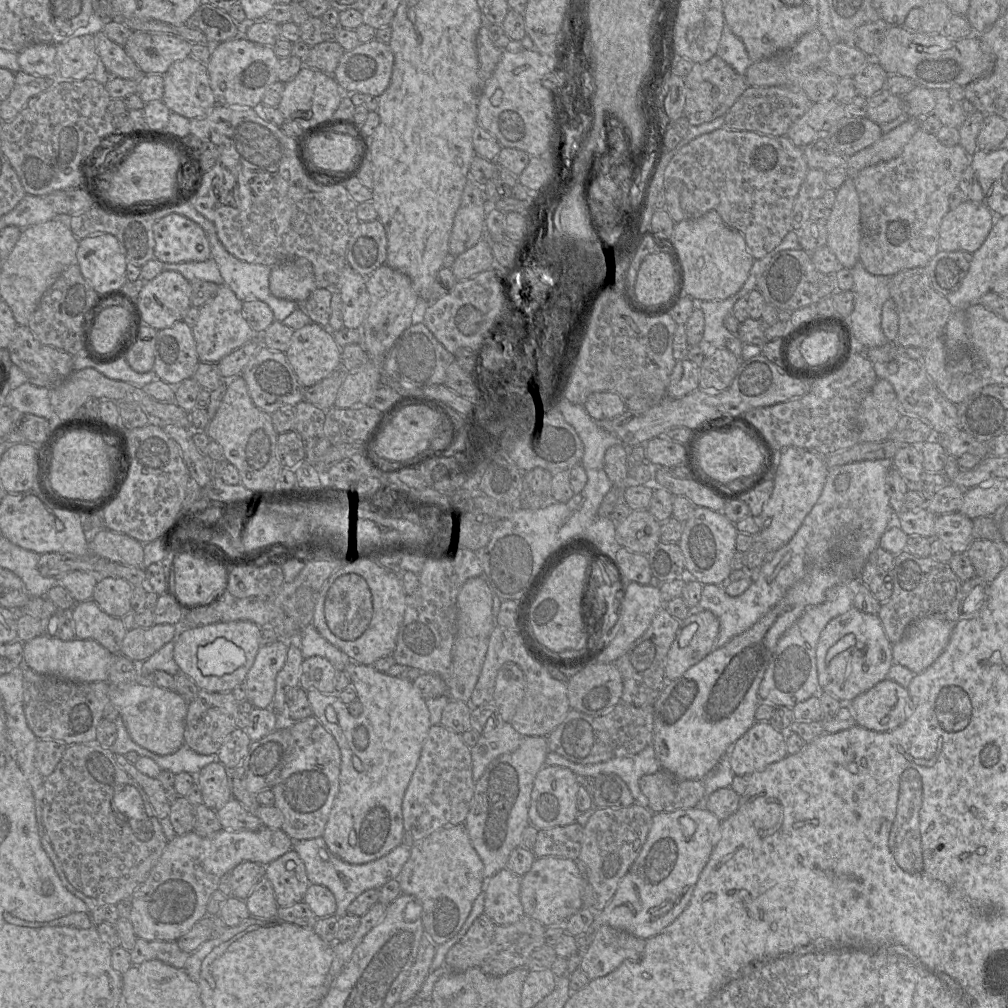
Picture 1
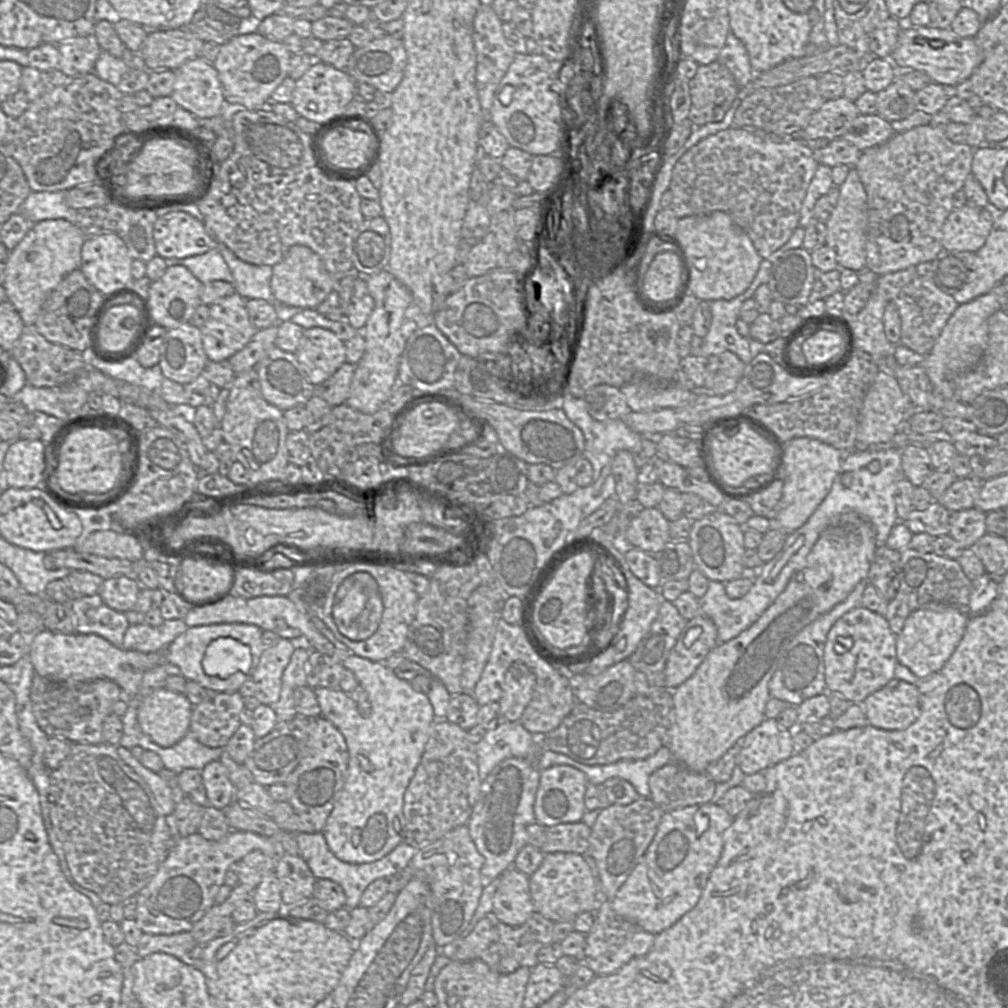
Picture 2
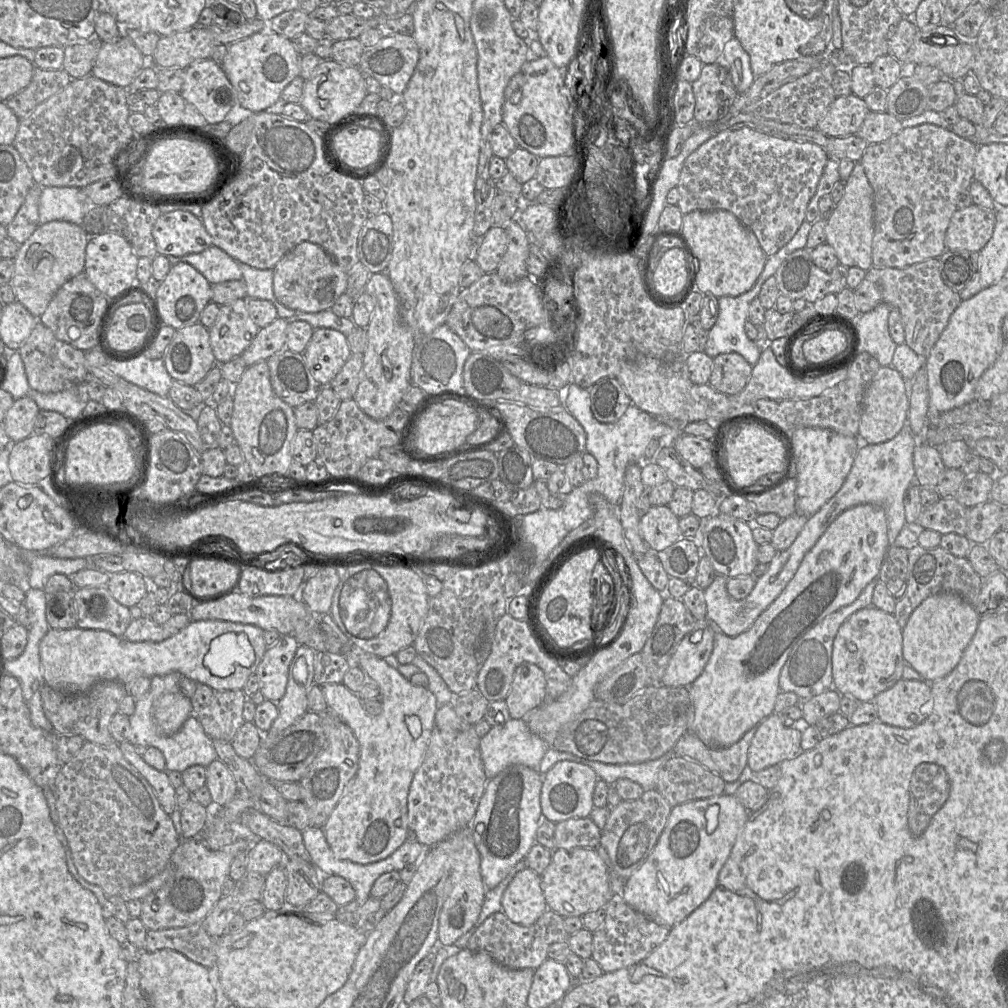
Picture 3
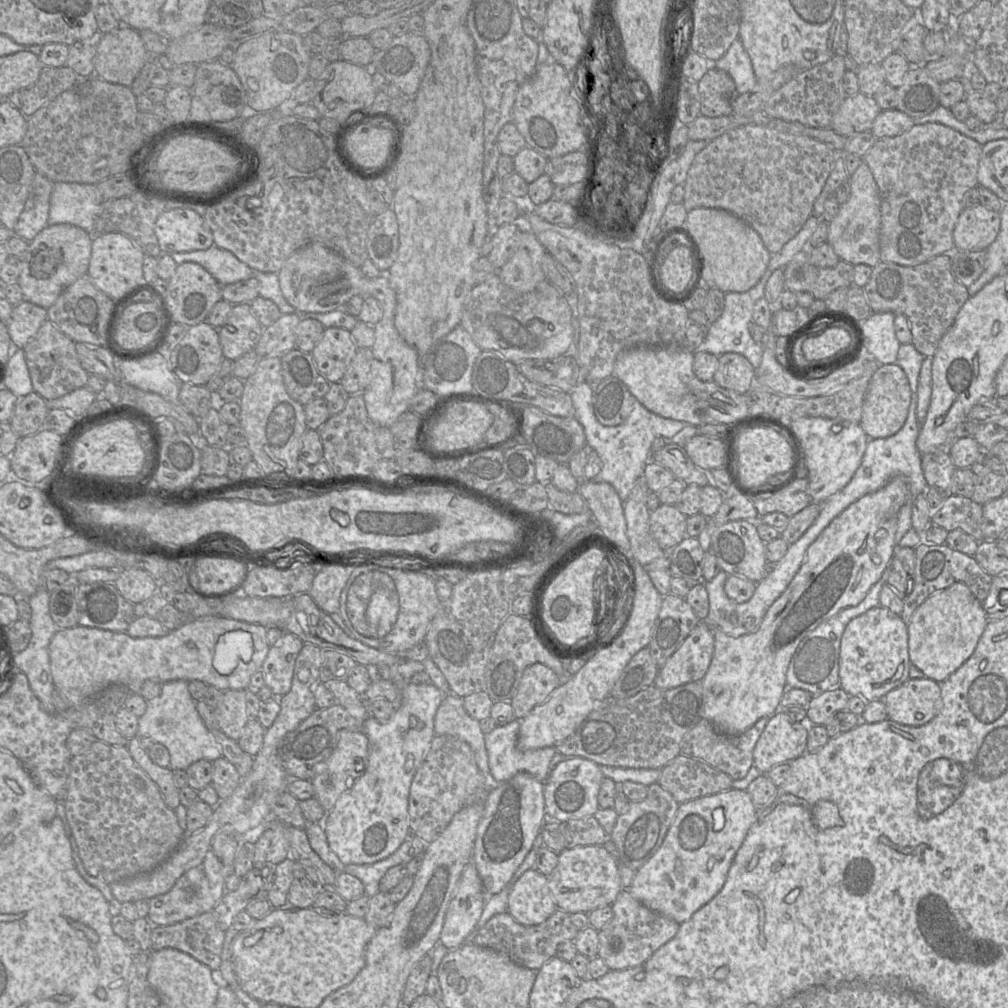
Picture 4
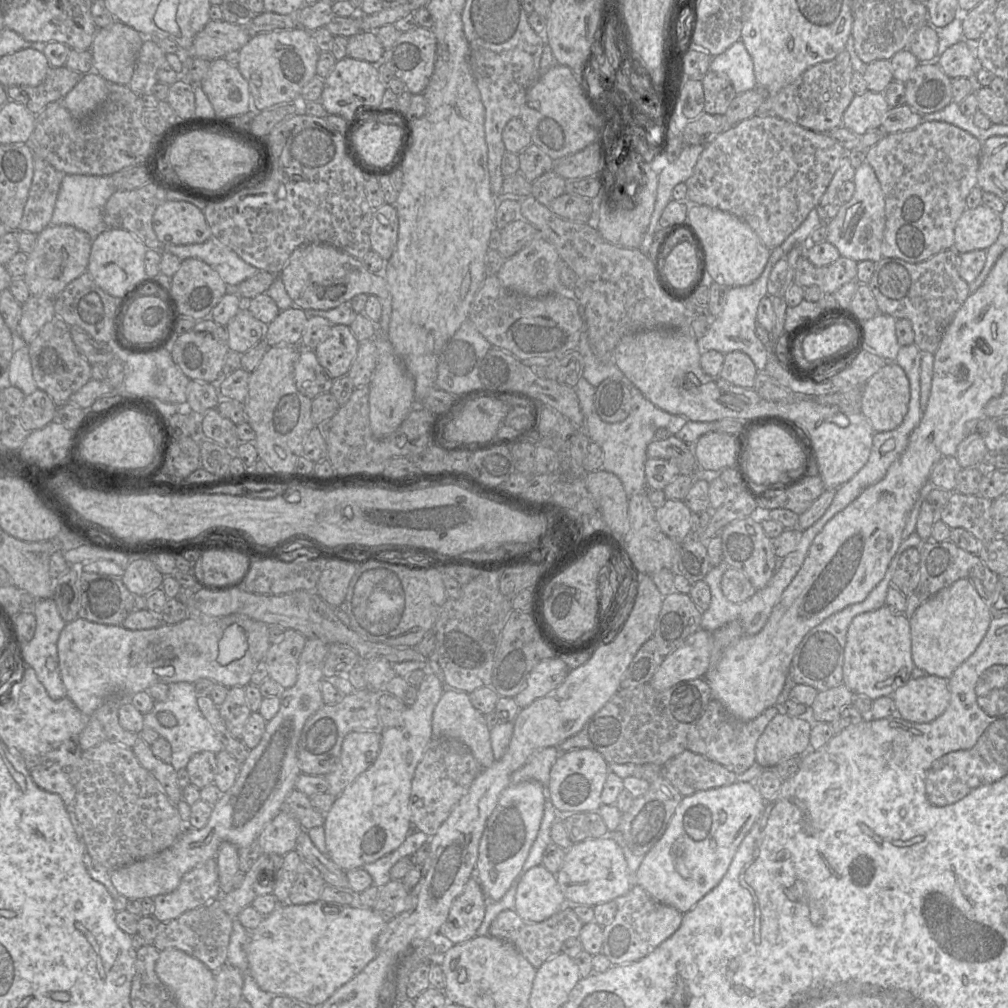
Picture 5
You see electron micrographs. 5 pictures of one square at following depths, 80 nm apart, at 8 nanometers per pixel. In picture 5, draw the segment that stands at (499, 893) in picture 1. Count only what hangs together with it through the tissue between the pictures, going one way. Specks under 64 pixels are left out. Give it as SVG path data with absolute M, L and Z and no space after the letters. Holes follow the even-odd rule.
M537 865L522 877L515 895L516 913L527 923L547 920L566 906L556 876Z

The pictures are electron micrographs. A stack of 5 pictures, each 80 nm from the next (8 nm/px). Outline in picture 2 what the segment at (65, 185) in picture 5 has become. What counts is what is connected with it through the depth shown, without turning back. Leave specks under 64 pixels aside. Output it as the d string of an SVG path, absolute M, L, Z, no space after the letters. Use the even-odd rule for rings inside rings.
M31 191L17 212L32 224L47 219L66 219L75 224L78 211L65 201L65 191Z

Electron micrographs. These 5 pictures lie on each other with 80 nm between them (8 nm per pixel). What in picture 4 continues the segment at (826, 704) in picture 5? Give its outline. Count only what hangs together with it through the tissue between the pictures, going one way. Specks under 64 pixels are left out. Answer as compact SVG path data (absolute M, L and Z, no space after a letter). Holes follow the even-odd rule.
M841 687L812 697L807 706L807 717L813 724L824 723L840 710L847 710L849 694Z

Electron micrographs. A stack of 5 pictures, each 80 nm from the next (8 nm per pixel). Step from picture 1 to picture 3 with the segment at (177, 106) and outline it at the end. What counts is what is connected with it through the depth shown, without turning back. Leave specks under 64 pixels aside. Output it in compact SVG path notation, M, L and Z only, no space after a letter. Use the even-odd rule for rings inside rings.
M200 59L185 68L179 92L186 103L196 107L208 124L220 123L237 104L235 90L222 66L212 59Z

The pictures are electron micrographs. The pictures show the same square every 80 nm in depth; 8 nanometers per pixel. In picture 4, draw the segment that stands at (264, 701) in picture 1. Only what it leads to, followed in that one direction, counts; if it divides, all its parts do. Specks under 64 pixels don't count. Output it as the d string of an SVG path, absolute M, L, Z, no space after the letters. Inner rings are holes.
M285 632L278 643L270 646L262 664L265 685L275 697L281 697L291 689L295 661L304 642L296 635Z

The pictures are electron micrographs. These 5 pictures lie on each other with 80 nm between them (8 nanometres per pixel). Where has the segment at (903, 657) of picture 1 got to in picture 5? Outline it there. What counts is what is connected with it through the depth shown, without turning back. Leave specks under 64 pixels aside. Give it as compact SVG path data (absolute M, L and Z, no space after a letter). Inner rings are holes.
M959 579L949 587L942 589L922 603L909 619L914 665L925 670L929 675L940 676L948 680L956 668L976 650L984 638L992 618L988 603L979 595L970 579Z

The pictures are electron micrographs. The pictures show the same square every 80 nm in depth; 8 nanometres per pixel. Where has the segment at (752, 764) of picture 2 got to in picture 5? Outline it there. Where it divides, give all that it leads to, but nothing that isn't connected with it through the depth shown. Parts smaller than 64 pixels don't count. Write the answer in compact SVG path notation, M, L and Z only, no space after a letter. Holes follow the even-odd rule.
M779 712L766 726L755 747L756 762L764 770L775 767L780 762L792 757L802 757L810 749L811 725L798 717L790 717Z

